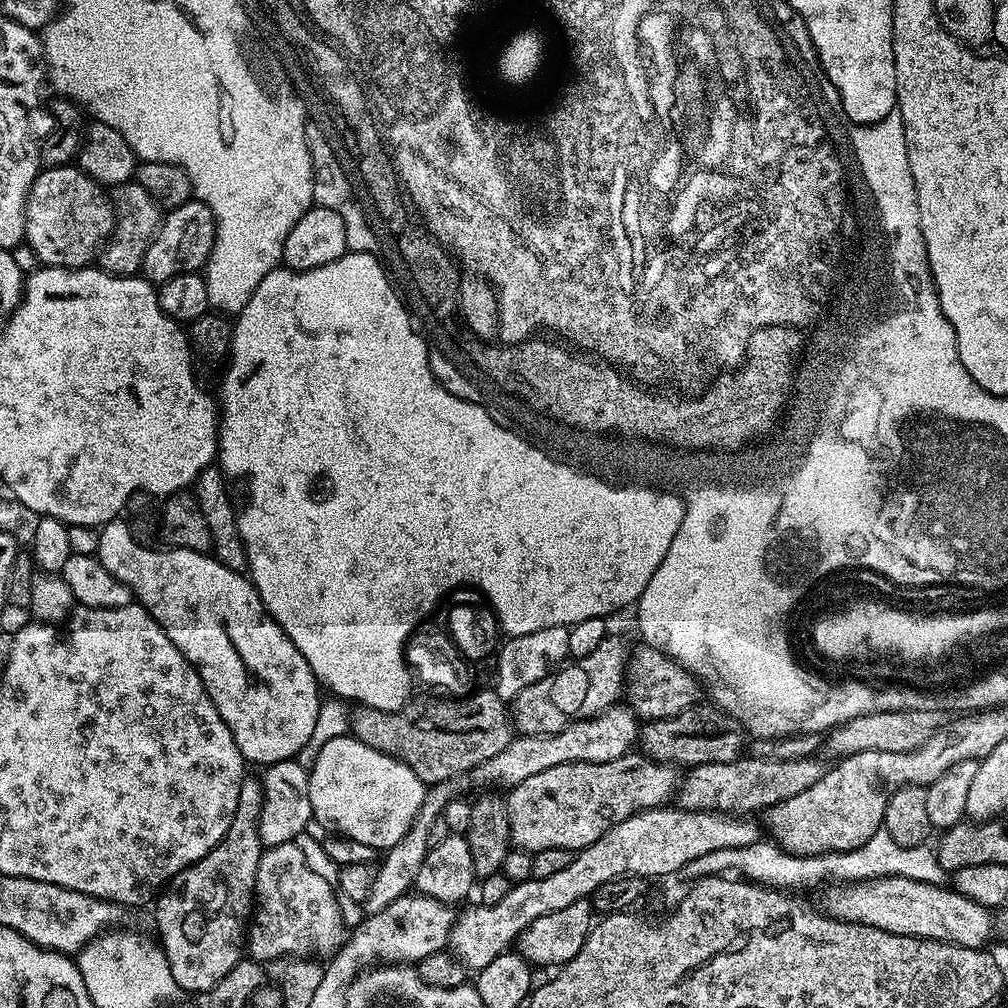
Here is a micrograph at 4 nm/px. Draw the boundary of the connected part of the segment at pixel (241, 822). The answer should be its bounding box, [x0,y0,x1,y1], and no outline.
[155,778,264,993]

